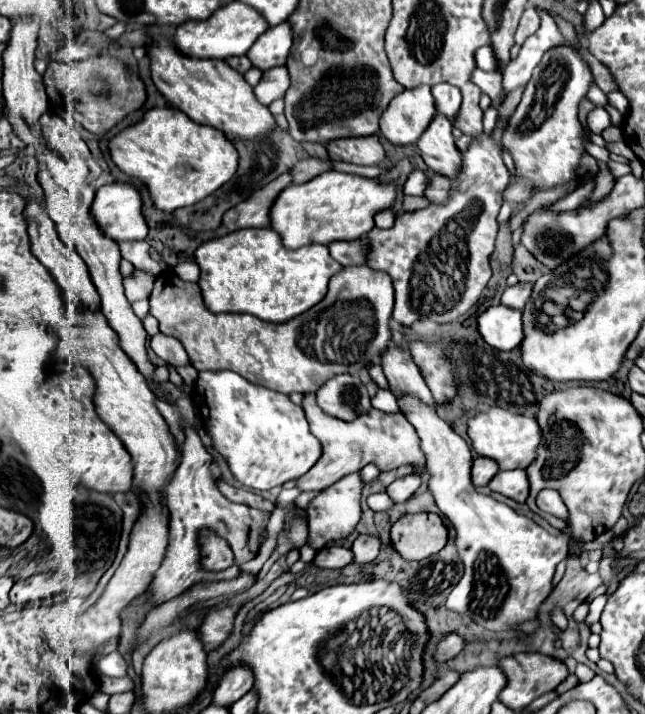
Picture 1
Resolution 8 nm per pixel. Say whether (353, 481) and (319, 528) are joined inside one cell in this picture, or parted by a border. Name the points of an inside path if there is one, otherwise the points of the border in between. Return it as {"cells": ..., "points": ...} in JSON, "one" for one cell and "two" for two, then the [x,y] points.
{"cells":"one","points":[[344,490]]}

